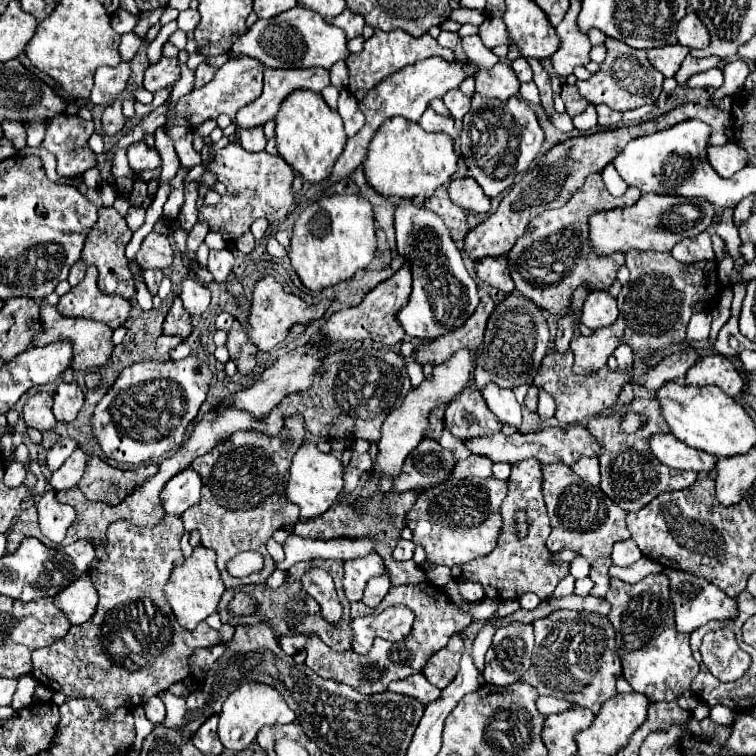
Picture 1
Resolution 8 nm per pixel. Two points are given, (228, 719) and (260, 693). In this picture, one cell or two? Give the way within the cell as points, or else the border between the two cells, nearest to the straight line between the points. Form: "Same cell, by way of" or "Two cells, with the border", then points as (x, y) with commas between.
Same cell, by way of (245, 708)

